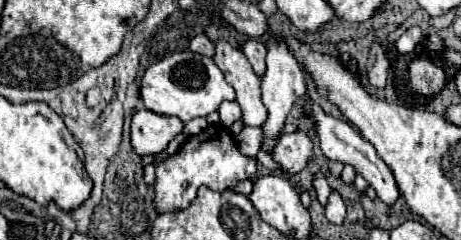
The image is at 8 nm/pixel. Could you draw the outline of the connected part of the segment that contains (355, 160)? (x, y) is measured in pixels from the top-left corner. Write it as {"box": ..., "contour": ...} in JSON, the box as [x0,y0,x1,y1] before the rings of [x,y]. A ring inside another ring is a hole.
{"box":[305,102,401,206],"contour":[[[309,102],[309,104],[307,104],[305,114],[307,114],[307,116],[313,116],[313,118],[317,120],[319,146],[321,146],[323,154],[325,154],[329,160],[337,160],[337,162],[343,162],[343,164],[351,164],[359,174],[365,176],[365,180],[369,182],[369,186],[375,188],[377,198],[379,198],[381,202],[385,202],[387,206],[393,206],[401,194],[399,194],[399,188],[397,188],[397,184],[395,184],[395,178],[393,178],[391,170],[389,170],[387,164],[377,156],[375,148],[373,148],[349,122],[343,122],[343,120],[337,120],[337,118],[333,118],[333,116],[325,114],[325,112],[321,110],[321,106],[315,104],[315,102]]]}

